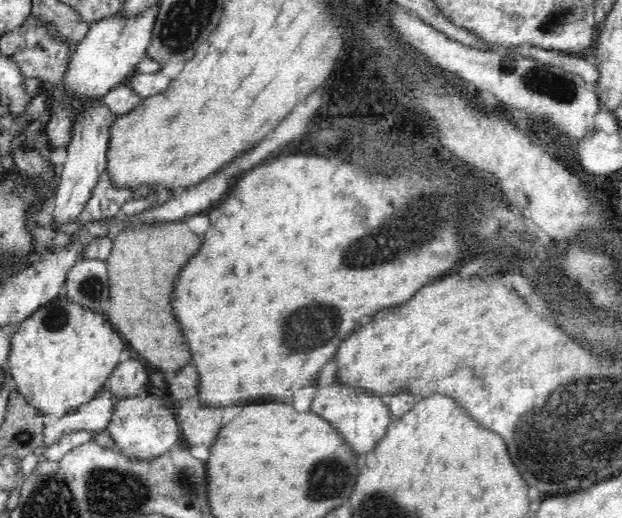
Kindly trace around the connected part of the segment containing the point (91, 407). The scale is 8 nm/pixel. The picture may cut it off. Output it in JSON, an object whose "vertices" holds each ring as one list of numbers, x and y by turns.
{"vertices":[[107,386,101,389,91,401,77,406,70,414,64,415,57,422,44,426,43,445,50,446,62,433,88,429,96,433,111,423,115,411,115,397]]}

